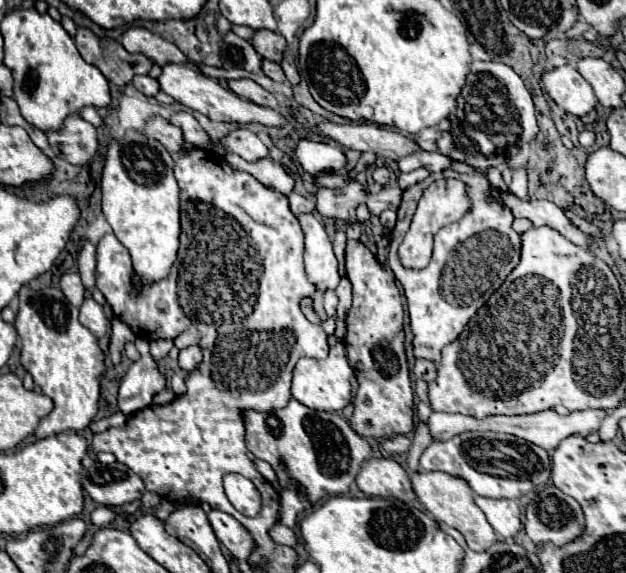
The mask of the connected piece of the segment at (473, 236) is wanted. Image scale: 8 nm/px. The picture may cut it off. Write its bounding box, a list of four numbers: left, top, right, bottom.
[388,170,522,362]

